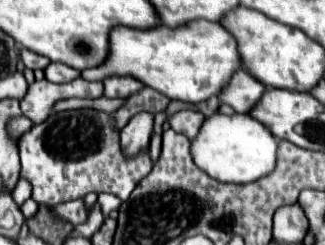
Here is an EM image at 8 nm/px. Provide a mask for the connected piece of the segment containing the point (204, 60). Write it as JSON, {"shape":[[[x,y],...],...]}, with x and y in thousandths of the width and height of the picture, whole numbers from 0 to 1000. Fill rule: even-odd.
{"shape":[[[591,86],[591,102],[566,102],[566,118],[517,118],[511,102],[443,127],[394,110],[345,118],[345,233],[332,265],[258,282],[252,314],[265,331],[314,331],[332,298],[406,306],[523,404],[615,420],[658,388],[671,396],[745,273],[745,224],[714,135],[683,102],[652,102],[652,86]]]}

